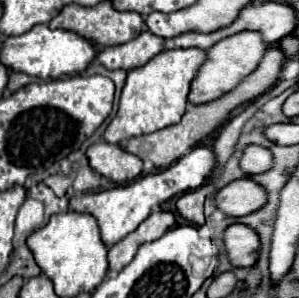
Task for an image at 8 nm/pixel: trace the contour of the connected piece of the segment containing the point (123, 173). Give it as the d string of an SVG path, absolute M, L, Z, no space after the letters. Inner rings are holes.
M108 142L92 144L86 150L86 156L88 156L88 164L92 164L96 174L116 184L130 182L142 172L142 160L116 144L108 144Z

